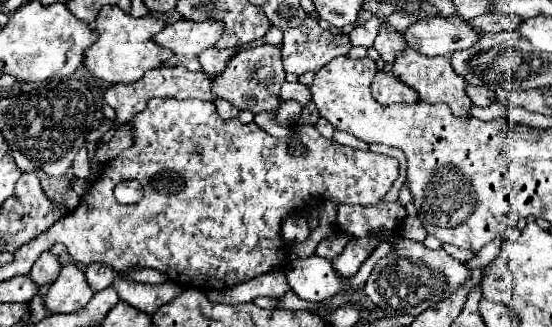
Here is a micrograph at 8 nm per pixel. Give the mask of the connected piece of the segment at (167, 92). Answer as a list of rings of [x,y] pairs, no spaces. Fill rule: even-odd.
[[[157,67],[157,69],[151,69],[149,73],[145,73],[145,77],[141,77],[141,81],[135,81],[133,85],[111,85],[105,91],[103,99],[107,105],[111,105],[115,109],[115,123],[121,125],[121,123],[129,123],[139,111],[143,111],[147,101],[153,97],[213,101],[213,95],[209,93],[209,81],[213,81],[213,77],[205,77],[205,73],[201,73],[201,71],[191,73],[181,67]]]

